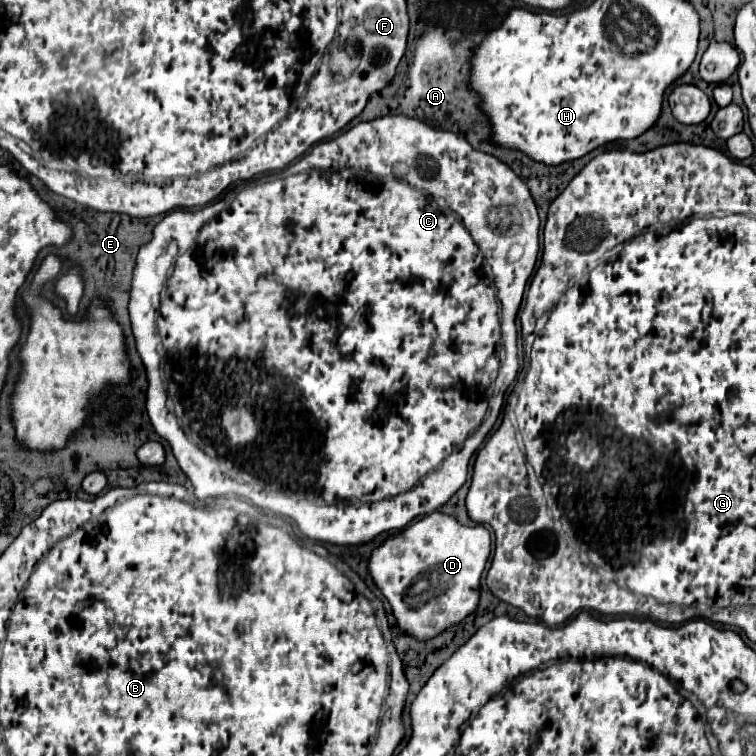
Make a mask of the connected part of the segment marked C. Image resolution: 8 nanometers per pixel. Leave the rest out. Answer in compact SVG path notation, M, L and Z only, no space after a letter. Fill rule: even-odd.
M402 114L382 116L372 122L360 122L350 130L328 138L328 142L318 142L296 164L280 172L272 172L264 178L254 178L238 188L230 188L226 196L212 206L200 210L168 212L164 220L154 228L152 240L144 244L138 252L128 310L136 350L141 360L144 360L150 384L146 392L148 416L154 430L172 446L172 452L182 472L194 484L196 498L220 498L226 492L238 494L238 484L250 484L262 496L262 504L258 502L260 508L270 510L278 516L288 516L298 524L304 536L332 544L370 542L382 532L402 530L408 526L410 520L426 516L428 512L434 512L436 508L446 504L448 498L466 482L470 458L492 430L504 400L504 392L519 371L518 331L514 326L514 316L520 308L528 278L538 258L538 228L540 218L528 186L510 170L508 164L492 154L474 150L462 136L454 132L434 130L424 122ZM372 174L392 174L392 180L380 180L380 176ZM512 204L520 212L520 230L494 232L494 228L488 224L488 212L492 208ZM502 344L504 358L498 372ZM162 356L164 364L168 364L168 380L160 366ZM494 386L498 390L496 396L492 396ZM182 390L188 390L190 398L186 398L184 402L184 418L178 424L176 416L168 410L166 400L168 394L182 394ZM478 428L484 428L484 434L476 432Z

